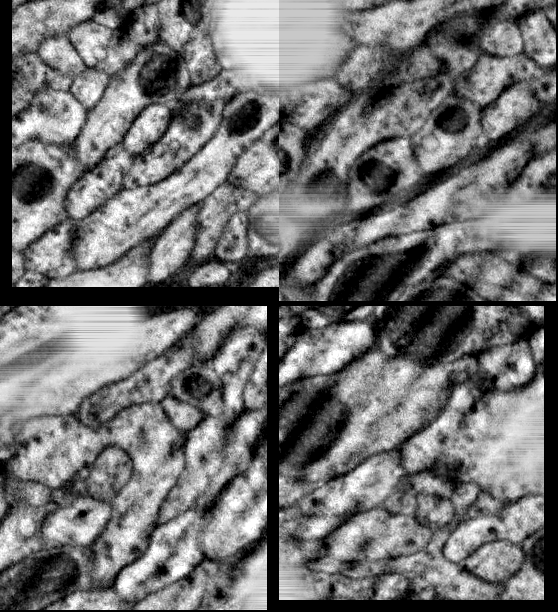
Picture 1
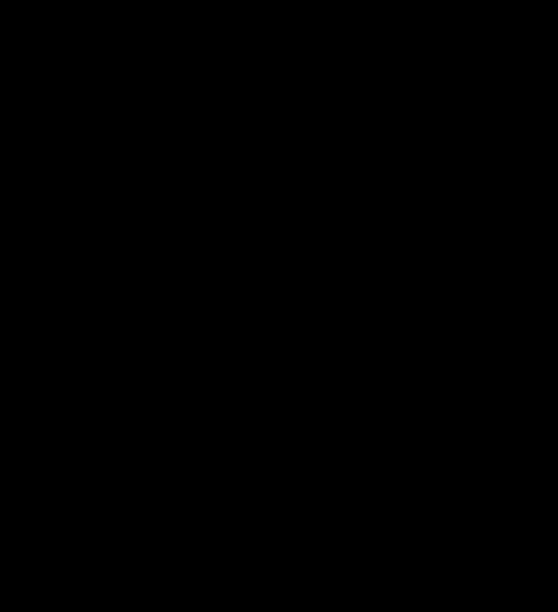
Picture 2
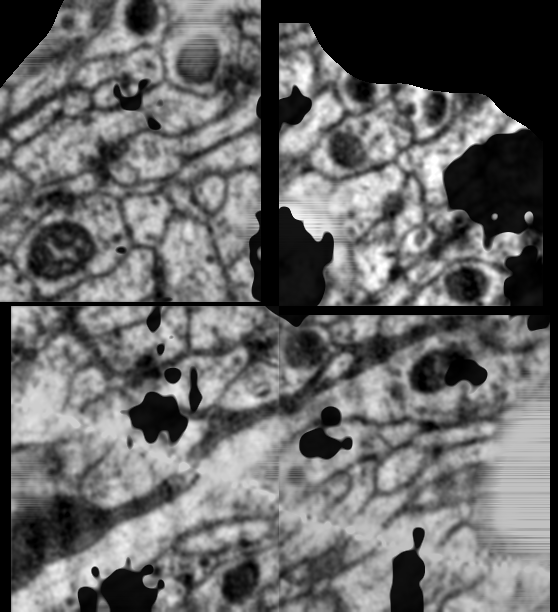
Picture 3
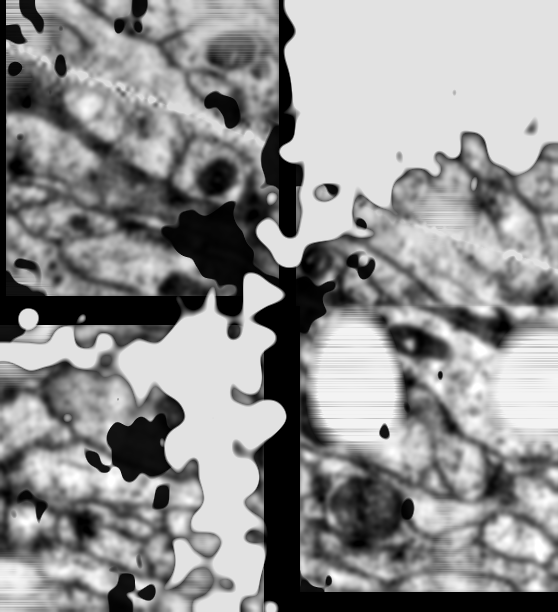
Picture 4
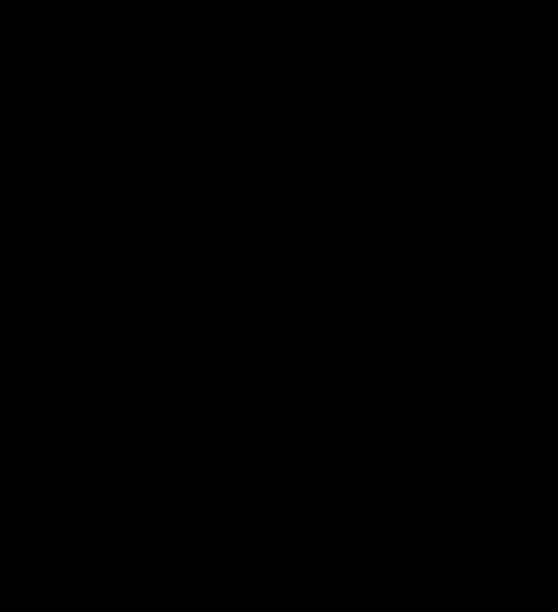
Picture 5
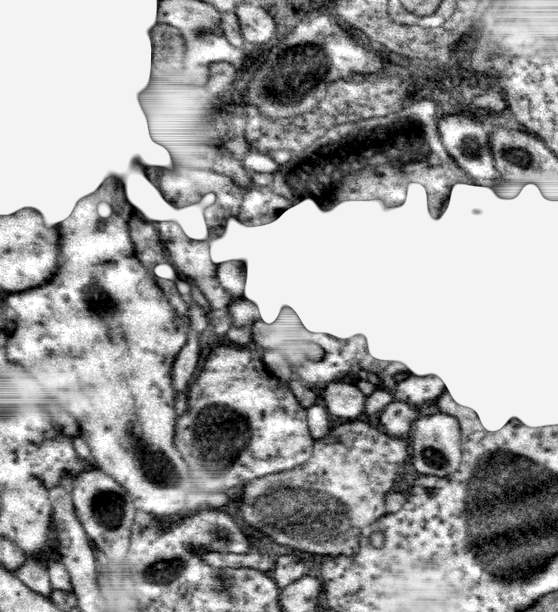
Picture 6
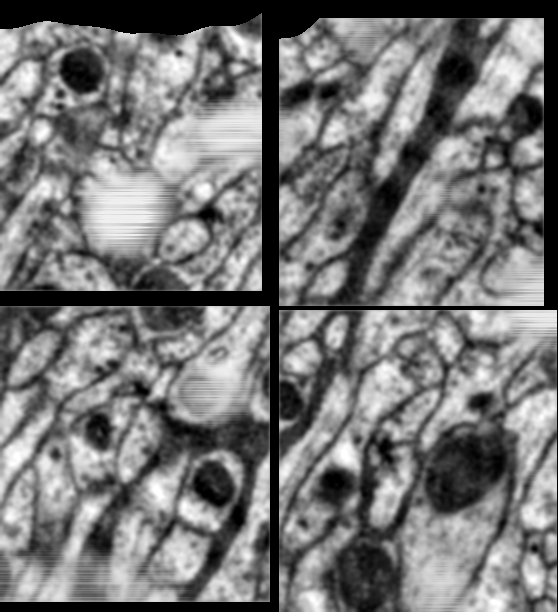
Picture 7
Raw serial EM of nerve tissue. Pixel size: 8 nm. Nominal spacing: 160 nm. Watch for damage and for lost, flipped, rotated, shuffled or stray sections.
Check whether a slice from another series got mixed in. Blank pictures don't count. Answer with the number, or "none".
6

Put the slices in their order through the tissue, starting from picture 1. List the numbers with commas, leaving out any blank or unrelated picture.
1, 7, 4, 3

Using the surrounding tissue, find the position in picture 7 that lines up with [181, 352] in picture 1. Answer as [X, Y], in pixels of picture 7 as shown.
[395, 327]

